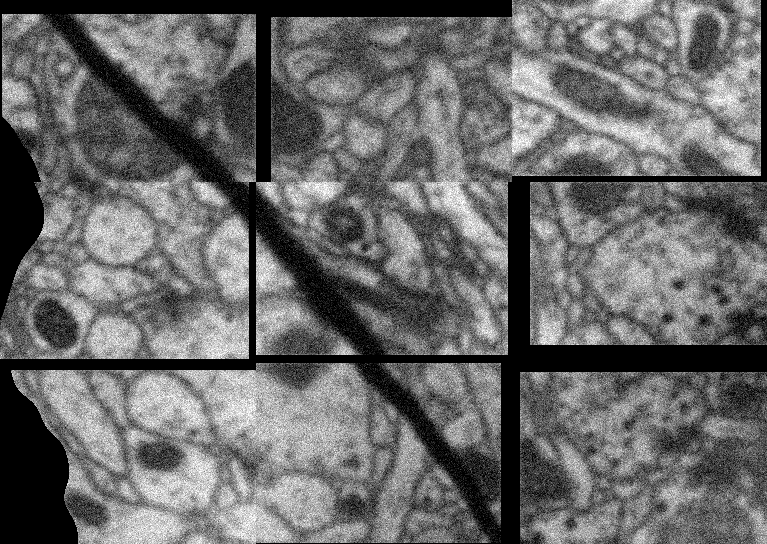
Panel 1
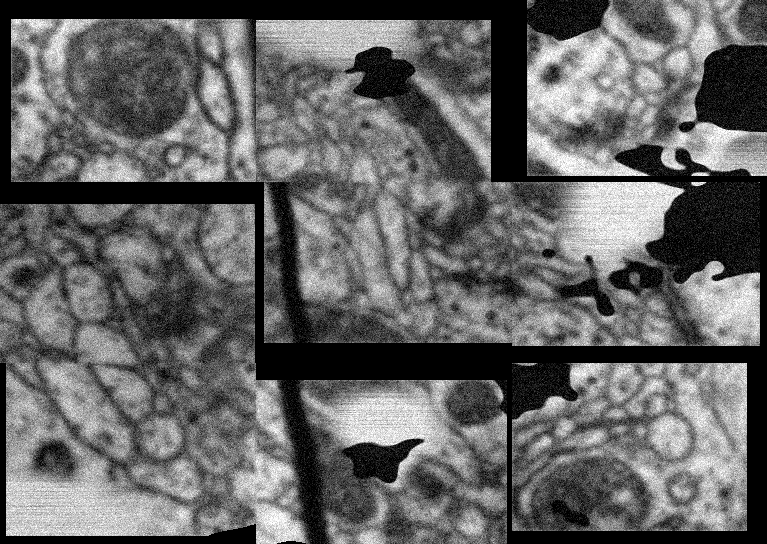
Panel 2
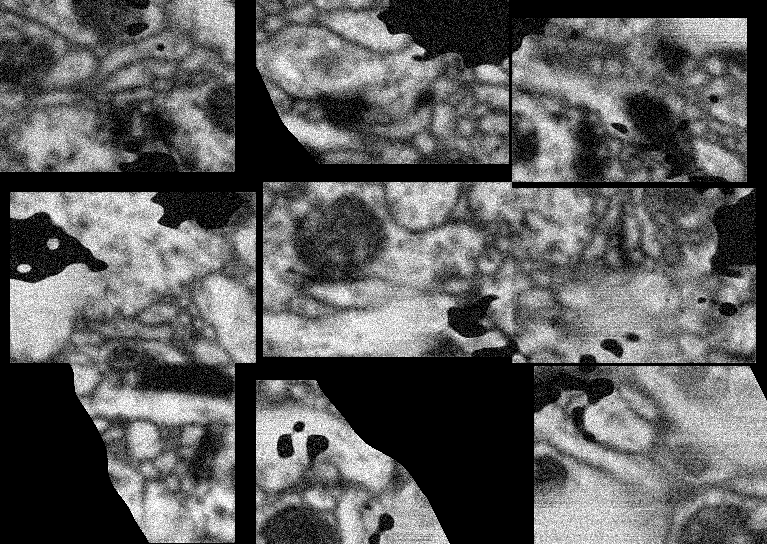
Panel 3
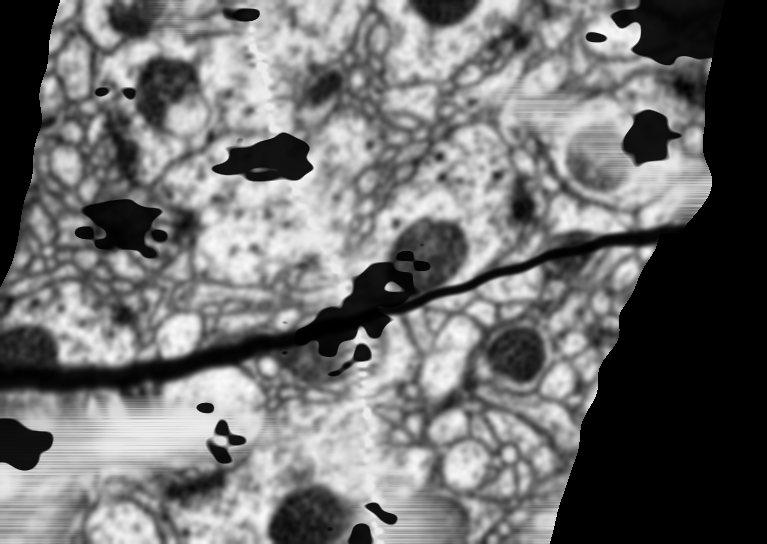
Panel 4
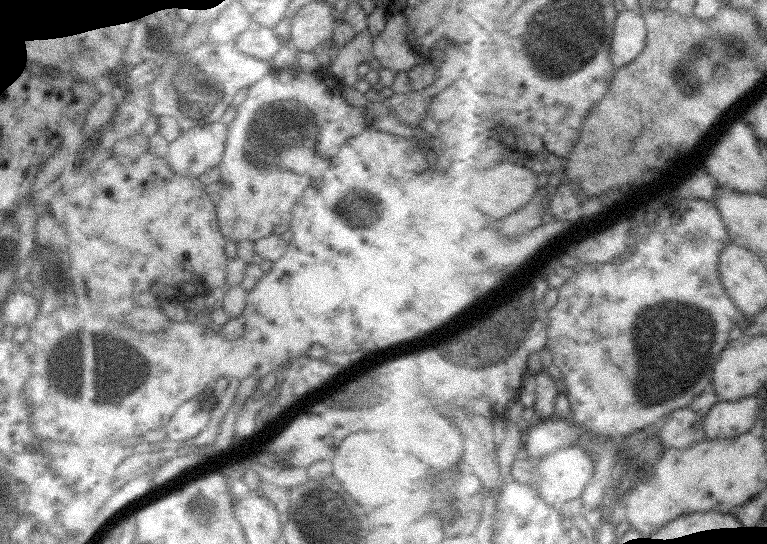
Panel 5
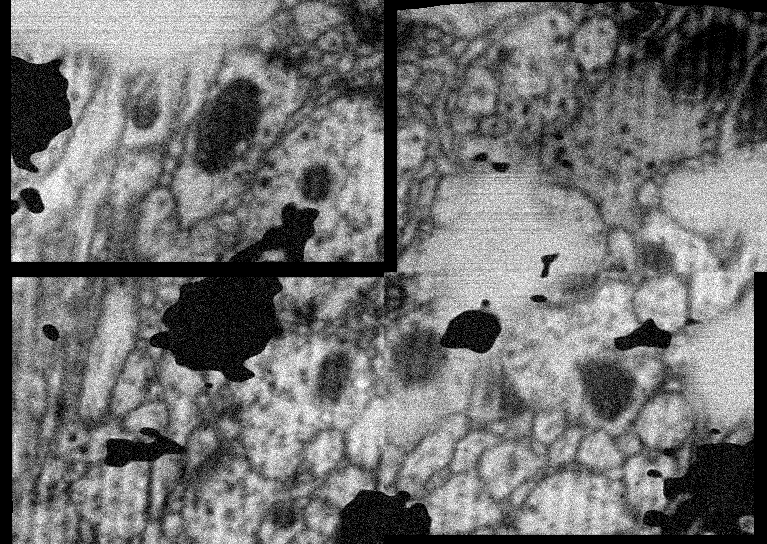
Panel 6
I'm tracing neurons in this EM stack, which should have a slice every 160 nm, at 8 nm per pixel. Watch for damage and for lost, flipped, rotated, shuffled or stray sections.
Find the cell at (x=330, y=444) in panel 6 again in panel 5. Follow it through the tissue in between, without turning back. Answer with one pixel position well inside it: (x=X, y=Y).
(x=365, y=467)

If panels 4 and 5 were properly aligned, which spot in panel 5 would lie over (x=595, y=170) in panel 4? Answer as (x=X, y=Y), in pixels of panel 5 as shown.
(x=216, y=522)

